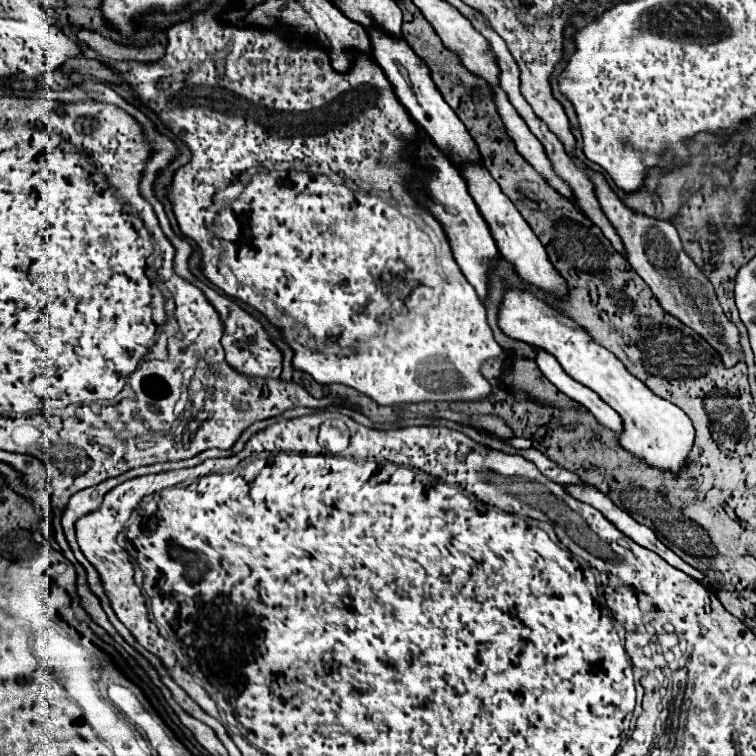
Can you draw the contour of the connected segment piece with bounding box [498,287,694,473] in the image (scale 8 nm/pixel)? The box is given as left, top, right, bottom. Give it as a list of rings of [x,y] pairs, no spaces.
[[[506,287],[502,303],[498,305],[498,327],[512,339],[548,351],[572,379],[596,391],[600,399],[604,399],[604,403],[608,403],[624,419],[624,435],[620,435],[620,445],[626,451],[662,471],[680,473],[694,443],[694,427],[690,417],[680,407],[654,395],[642,381],[630,375],[626,367],[606,347],[598,345],[582,325],[538,299],[528,289]]]

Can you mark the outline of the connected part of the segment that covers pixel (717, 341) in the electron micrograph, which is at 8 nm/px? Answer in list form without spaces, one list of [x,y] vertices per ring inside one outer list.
[[[586,169],[586,171],[596,185],[596,195],[602,205],[602,211],[612,221],[612,225],[616,227],[618,235],[624,241],[624,247],[628,251],[628,263],[648,283],[648,287],[656,295],[660,307],[664,307],[664,311],[672,313],[676,319],[680,319],[692,331],[696,331],[702,339],[706,339],[710,343],[710,347],[720,355],[720,361],[726,367],[734,367],[736,363],[740,363],[744,359],[744,353],[740,347],[740,331],[724,315],[708,277],[696,267],[696,263],[682,249],[682,241],[680,241],[676,227],[672,223],[652,219],[652,217],[640,215],[640,213],[628,209],[616,197],[616,193],[608,187],[606,179],[600,173],[594,173],[590,169]]]

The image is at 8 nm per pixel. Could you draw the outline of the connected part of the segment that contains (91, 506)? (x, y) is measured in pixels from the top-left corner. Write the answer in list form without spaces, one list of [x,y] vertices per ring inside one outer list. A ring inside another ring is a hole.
[[[206,449],[206,451],[198,453],[196,457],[192,457],[192,459],[188,459],[188,461],[154,463],[154,465],[146,465],[146,467],[136,467],[136,469],[130,469],[130,471],[118,475],[118,477],[106,479],[106,481],[102,481],[102,483],[98,483],[98,485],[94,485],[94,487],[88,487],[88,489],[82,489],[82,491],[74,493],[74,495],[70,497],[66,509],[64,509],[64,515],[62,515],[62,527],[64,527],[68,545],[70,545],[72,553],[74,553],[74,557],[76,557],[76,561],[78,561],[80,565],[86,563],[86,557],[82,555],[82,551],[80,551],[80,547],[78,547],[78,543],[76,543],[76,537],[74,537],[74,523],[76,523],[80,517],[84,517],[84,515],[96,511],[96,509],[100,507],[100,503],[102,503],[106,491],[110,491],[112,487],[116,487],[116,485],[122,483],[122,481],[134,479],[136,475],[148,475],[148,473],[160,473],[160,471],[170,471],[170,469],[194,467],[194,465],[198,465],[198,463],[210,459],[210,457],[226,457],[226,455],[228,455],[228,453],[222,451],[222,449]]]

